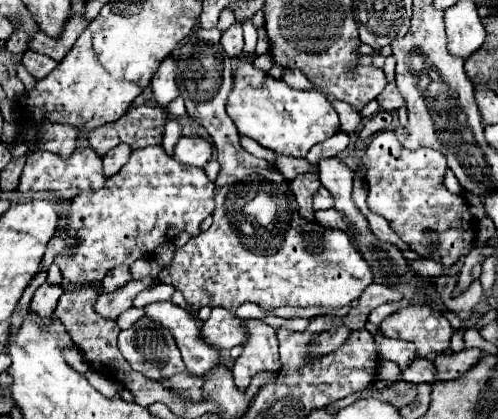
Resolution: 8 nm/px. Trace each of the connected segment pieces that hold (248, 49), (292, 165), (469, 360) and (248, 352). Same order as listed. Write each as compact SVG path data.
M245 19L243 23L243 31L245 31L245 51L247 55L251 55L255 51L255 43L257 43L257 27L253 25L251 19Z
M275 153L275 155L277 155L275 167L281 171L281 175L287 181L295 179L295 175L299 175L299 173L307 173L307 171L317 173L317 167L311 165L307 159L299 159L299 157L293 157L293 155L283 155L283 153Z
M447 349L443 353L437 353L431 363L435 367L435 377L441 381L449 381L461 377L461 373L467 371L471 365L475 365L475 359L479 357L481 357L479 349L463 349L459 353Z
M245 319L245 331L247 331L247 341L241 345L243 353L233 365L233 377L235 383L243 389L247 381L257 371L271 369L279 371L279 341L275 335L275 329L261 319Z

